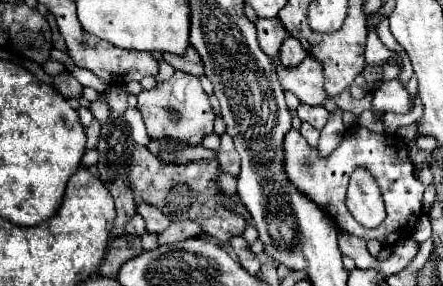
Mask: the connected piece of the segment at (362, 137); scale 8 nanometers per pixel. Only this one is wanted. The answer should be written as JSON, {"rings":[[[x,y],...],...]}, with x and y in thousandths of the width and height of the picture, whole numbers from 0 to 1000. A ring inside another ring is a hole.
{"rings":[[[795,441],[777,469],[777,483],[772,483],[767,510],[754,524],[754,538],[740,545],[740,552],[727,552],[713,517],[695,510],[695,497],[682,483],[682,469],[673,455],[655,455],[646,490],[641,490],[641,524],[646,524],[641,587],[646,587],[655,636],[677,671],[686,671],[700,699],[709,699],[722,727],[731,727],[758,769],[763,797],[781,804],[795,825],[813,825],[822,839],[849,832],[867,860],[894,853],[907,832],[907,811],[912,811],[912,832],[930,825],[935,783],[953,748],[957,643],[944,629],[939,587],[935,587],[935,573],[921,545],[921,510],[898,469],[871,469],[871,462],[849,469],[849,462],[835,462],[822,441]],[[804,587],[826,587],[849,622],[858,671],[862,671],[862,692],[867,692],[867,713],[871,713],[876,755],[844,804],[813,790],[777,713],[786,629],[790,629],[790,608]]]}

